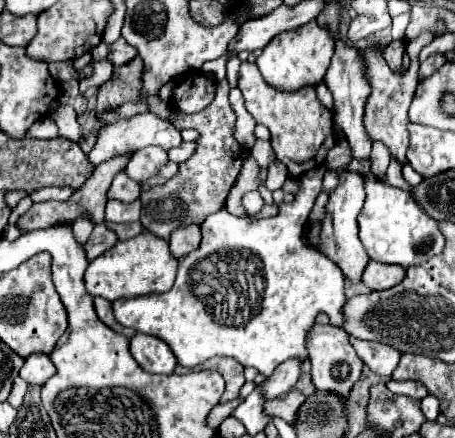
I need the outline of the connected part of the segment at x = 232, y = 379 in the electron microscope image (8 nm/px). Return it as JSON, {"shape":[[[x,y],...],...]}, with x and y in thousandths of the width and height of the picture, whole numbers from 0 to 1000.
{"shape":[[[475,813],[453,826],[451,840],[484,849],[492,858],[492,868],[497,868],[497,890],[492,890],[484,918],[505,918],[505,913],[523,909],[523,895],[527,895],[532,877],[541,872],[527,826],[514,822],[514,817]]]}

